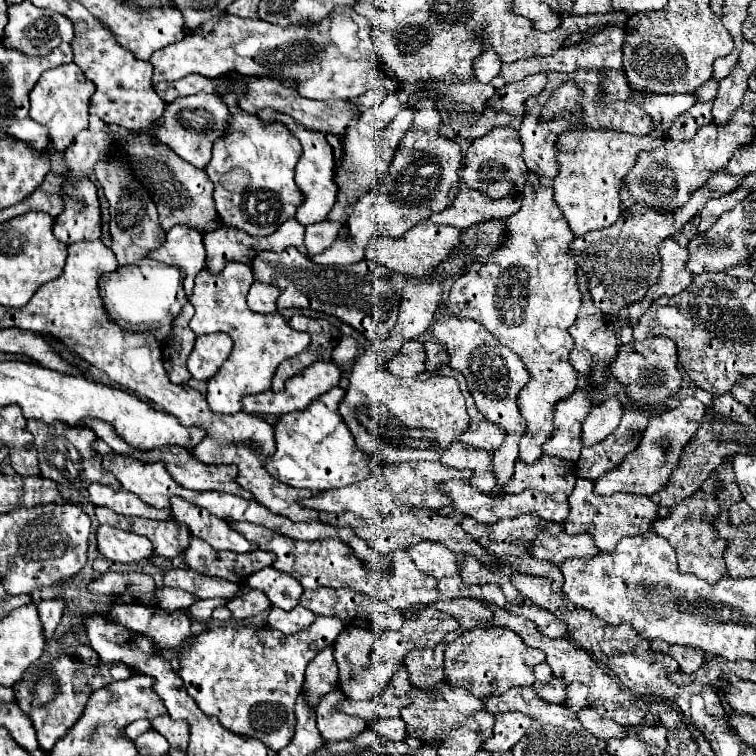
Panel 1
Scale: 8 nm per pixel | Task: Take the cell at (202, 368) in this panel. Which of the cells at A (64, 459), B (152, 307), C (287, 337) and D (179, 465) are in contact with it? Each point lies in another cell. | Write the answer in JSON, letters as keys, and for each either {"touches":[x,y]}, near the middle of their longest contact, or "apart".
{"A":"apart","B":"apart","C":{"touches":[230,352]},"D":"apart"}

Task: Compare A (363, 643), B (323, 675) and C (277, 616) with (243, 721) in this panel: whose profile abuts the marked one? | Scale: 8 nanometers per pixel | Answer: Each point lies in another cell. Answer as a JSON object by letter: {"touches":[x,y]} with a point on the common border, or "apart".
{"A":{"touches":[339,635]},"B":{"touches":[308,664]},"C":{"touches":[291,633]}}

